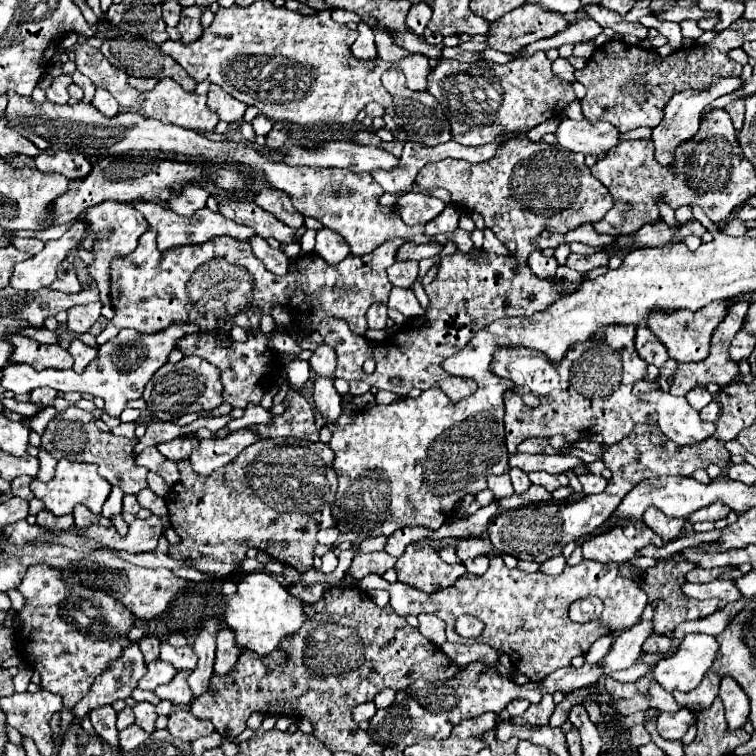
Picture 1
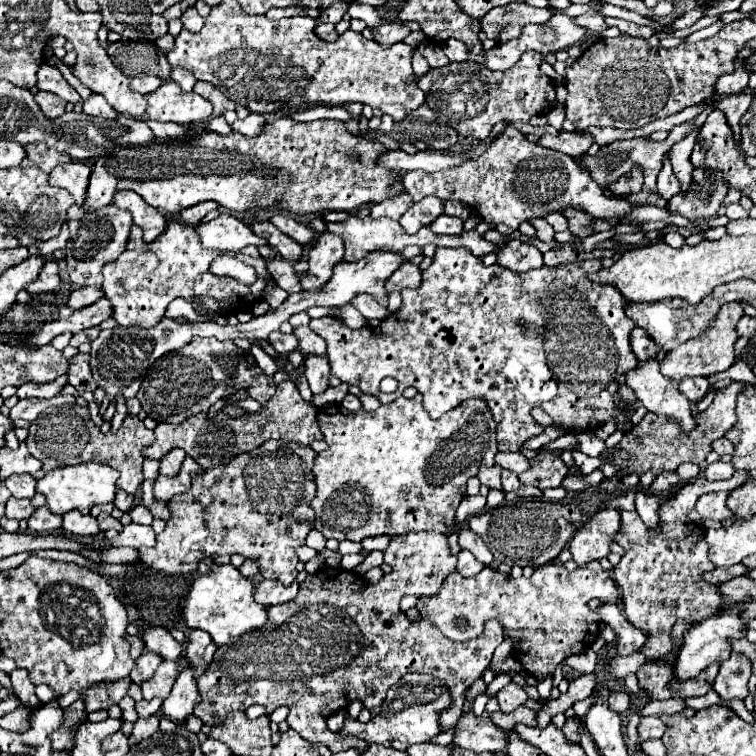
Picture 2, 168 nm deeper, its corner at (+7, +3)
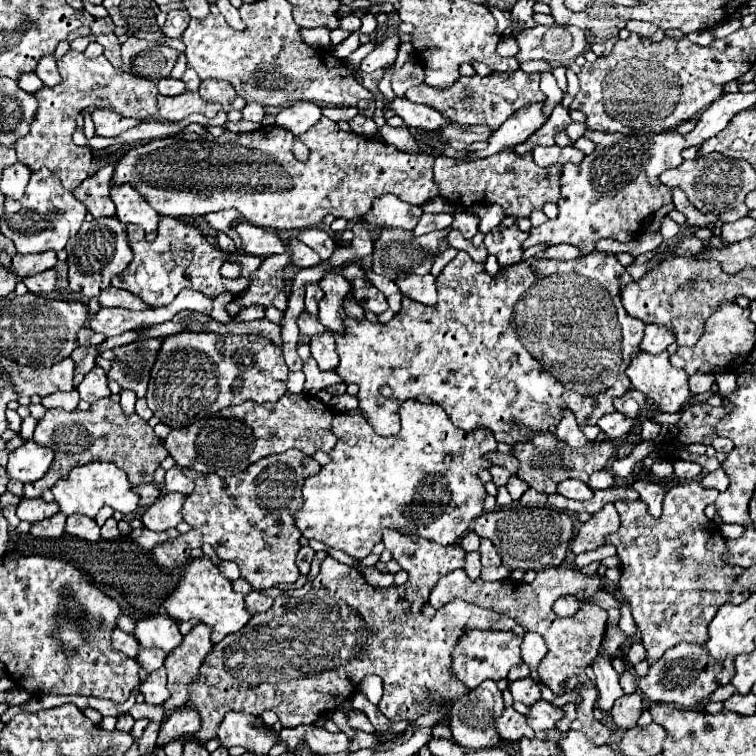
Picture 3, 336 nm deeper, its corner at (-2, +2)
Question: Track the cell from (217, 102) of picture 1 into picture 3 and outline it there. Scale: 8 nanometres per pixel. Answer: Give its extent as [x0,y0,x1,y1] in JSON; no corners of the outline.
[199,79,245,111]

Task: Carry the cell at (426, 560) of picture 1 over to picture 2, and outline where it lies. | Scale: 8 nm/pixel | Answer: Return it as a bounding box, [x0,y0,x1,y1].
[194,532,504,752]

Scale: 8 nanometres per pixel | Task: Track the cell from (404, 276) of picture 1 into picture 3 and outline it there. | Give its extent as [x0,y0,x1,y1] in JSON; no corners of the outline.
[395,273,437,305]

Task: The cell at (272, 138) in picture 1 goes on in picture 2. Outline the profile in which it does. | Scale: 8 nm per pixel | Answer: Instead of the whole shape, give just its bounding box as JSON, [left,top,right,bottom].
[84,118,404,214]

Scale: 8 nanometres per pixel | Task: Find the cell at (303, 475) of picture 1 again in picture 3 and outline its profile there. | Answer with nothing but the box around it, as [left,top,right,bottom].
[155,449,321,589]

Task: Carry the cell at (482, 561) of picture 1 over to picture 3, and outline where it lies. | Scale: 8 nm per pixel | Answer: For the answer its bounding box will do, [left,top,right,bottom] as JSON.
[465,551,481,579]

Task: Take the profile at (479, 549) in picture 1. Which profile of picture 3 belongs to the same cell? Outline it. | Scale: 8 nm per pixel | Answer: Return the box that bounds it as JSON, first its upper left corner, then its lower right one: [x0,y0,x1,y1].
[479,539,501,567]

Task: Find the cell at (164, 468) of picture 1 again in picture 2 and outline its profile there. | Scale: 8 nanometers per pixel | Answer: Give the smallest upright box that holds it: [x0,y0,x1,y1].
[144,380,322,468]

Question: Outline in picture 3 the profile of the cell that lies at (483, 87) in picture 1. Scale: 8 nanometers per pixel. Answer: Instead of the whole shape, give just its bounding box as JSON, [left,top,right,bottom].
[405,69,547,131]

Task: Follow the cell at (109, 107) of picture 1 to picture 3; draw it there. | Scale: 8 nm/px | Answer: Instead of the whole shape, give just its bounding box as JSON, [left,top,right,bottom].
[91,109,139,137]

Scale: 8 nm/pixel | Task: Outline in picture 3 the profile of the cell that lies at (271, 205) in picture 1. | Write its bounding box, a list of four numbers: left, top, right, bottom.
[297,229,335,261]

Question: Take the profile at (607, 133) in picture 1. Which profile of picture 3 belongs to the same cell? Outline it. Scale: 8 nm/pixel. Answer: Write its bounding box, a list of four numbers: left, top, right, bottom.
[533,145,585,167]

